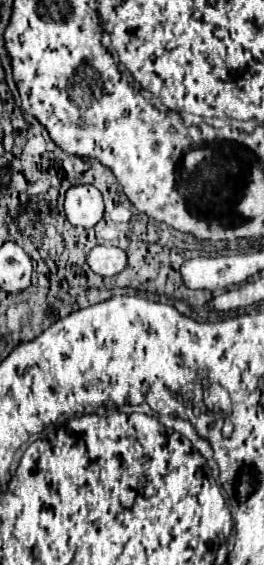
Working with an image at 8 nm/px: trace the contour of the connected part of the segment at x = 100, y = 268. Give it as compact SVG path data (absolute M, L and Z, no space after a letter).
M94 246L86 262L100 276L114 276L126 268L126 252L116 246Z

